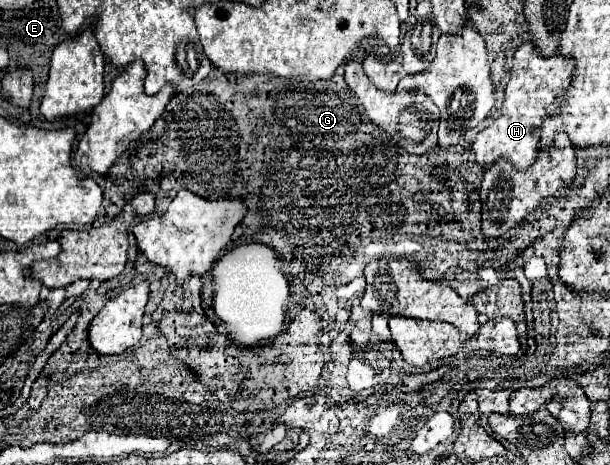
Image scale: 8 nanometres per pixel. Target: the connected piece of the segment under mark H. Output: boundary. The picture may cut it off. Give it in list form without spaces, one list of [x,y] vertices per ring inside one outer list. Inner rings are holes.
[[[523,44],[513,56],[511,80],[505,88],[505,102],[501,108],[501,116],[493,122],[493,126],[481,130],[477,140],[473,142],[473,152],[477,156],[477,164],[489,168],[497,162],[497,158],[509,158],[517,170],[525,170],[531,162],[537,160],[537,142],[539,142],[539,126],[547,118],[547,108],[557,102],[571,84],[573,62],[563,56],[545,58],[533,44]]]

